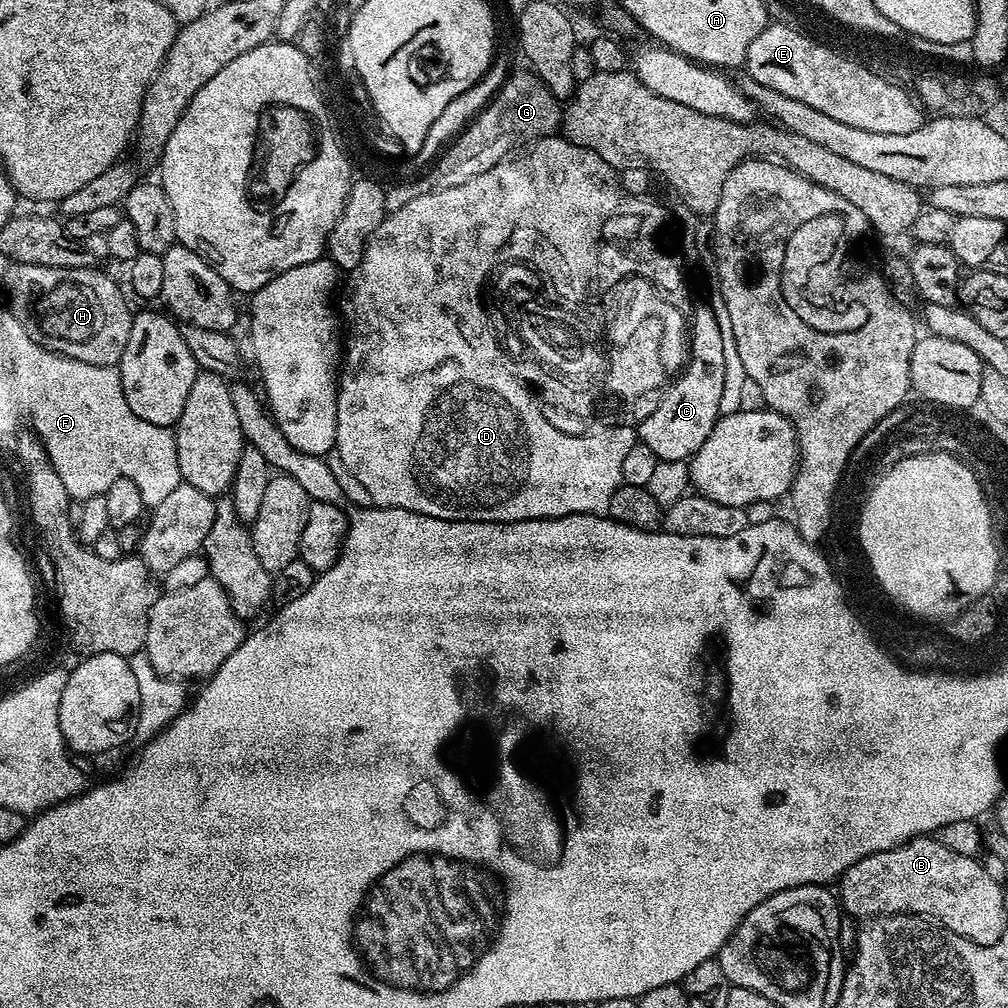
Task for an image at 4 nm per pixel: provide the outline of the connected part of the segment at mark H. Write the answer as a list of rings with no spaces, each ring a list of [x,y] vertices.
[[[13,263],[6,275],[8,304],[18,323],[41,332],[38,339],[42,347],[78,362],[90,362],[90,366],[119,365],[126,338],[130,338],[134,312],[128,309],[125,289],[120,289],[106,273],[99,272],[96,266],[51,268]]]

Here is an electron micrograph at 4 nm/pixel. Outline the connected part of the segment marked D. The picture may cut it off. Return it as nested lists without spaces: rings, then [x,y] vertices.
[[[553,134],[535,141],[523,154],[499,160],[493,168],[486,170],[486,174],[478,174],[478,178],[470,178],[470,182],[462,182],[462,186],[439,188],[436,192],[414,198],[414,202],[406,202],[402,210],[389,212],[378,230],[374,230],[362,262],[351,273],[348,297],[344,300],[348,340],[346,336],[342,367],[338,372],[334,452],[342,458],[346,470],[350,470],[350,474],[366,486],[375,507],[401,508],[443,520],[473,520],[491,524],[607,513],[610,497],[624,483],[622,461],[626,459],[630,446],[638,442],[637,429],[633,425],[631,428],[628,424],[617,423],[604,432],[604,436],[572,440],[572,436],[560,436],[556,428],[548,428],[548,424],[540,420],[540,412],[532,408],[532,400],[524,396],[524,388],[516,388],[516,384],[512,384],[512,376],[500,368],[500,360],[496,360],[496,332],[500,332],[500,328],[552,328],[552,316],[576,316],[576,312],[536,312],[536,276],[544,276],[544,272],[540,272],[540,268],[544,268],[540,260],[548,260],[548,256],[540,256],[540,252],[548,248],[548,240],[544,240],[544,236],[556,236],[556,244],[564,244],[564,236],[596,236],[596,224],[584,224],[582,221],[608,216],[612,207],[620,204],[622,189],[616,176],[619,176],[617,169],[602,162],[598,154]]]

